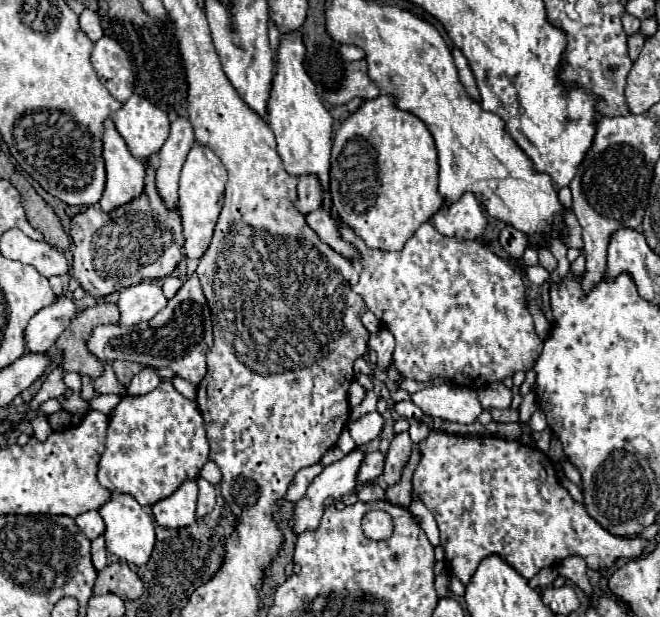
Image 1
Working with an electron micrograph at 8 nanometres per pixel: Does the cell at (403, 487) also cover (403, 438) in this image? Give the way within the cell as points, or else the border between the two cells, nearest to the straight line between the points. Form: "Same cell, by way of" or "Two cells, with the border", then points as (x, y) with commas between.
Two cells, with the border (389, 487), (396, 485), (401, 480), (405, 465), (409, 462), (414, 446)

